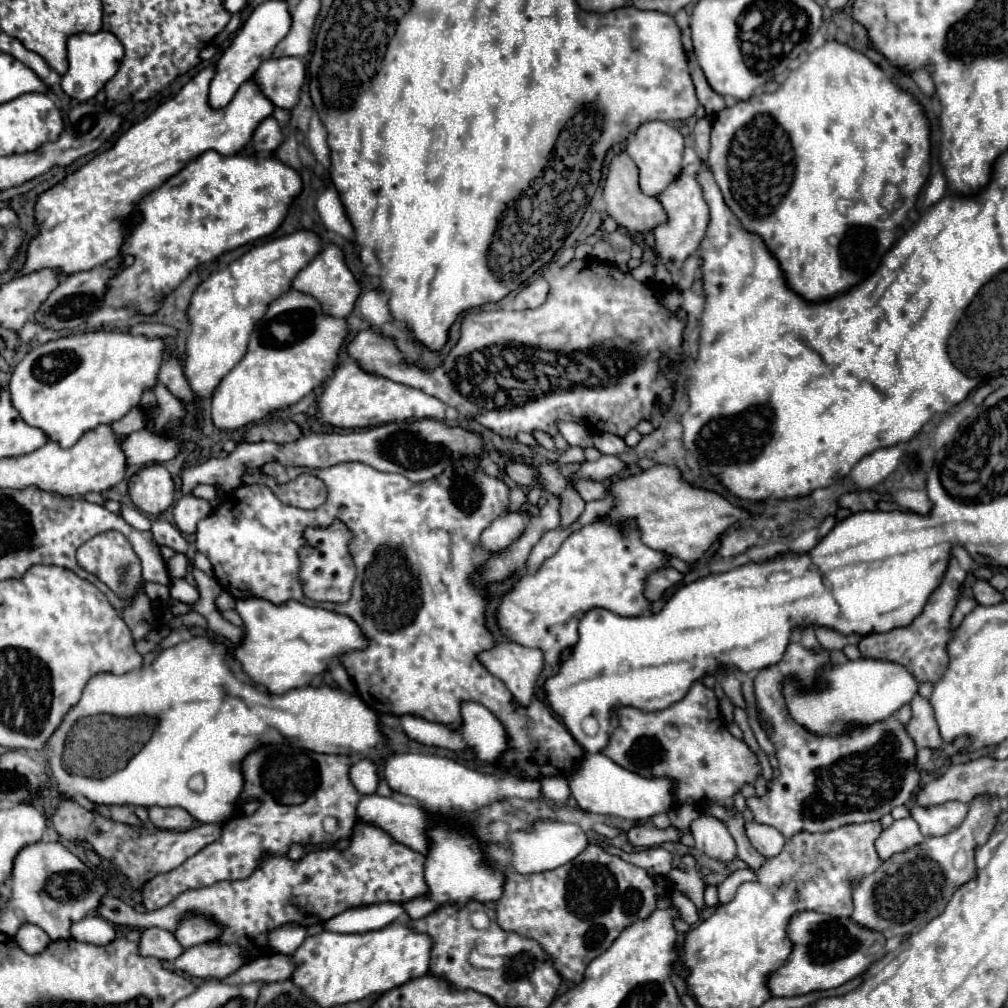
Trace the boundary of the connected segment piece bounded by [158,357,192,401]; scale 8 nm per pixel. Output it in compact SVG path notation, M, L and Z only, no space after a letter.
M168 357L162 365L160 365L160 371L158 371L158 381L164 383L170 393L182 401L192 401L192 391L184 379L184 373L182 373L182 365L176 357Z

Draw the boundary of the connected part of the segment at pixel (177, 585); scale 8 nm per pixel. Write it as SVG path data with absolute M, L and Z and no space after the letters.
M172 579L170 581L170 597L176 599L176 601L182 601L182 603L192 605L192 603L198 601L200 595L198 595L196 587L188 585L184 579Z

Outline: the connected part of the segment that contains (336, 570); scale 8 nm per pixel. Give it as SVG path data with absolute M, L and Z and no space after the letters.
M334 519L328 527L306 527L306 543L300 547L300 585L308 599L312 601L330 601L330 603L348 603L352 597L352 585L356 579L356 567L350 553L352 531L340 521Z

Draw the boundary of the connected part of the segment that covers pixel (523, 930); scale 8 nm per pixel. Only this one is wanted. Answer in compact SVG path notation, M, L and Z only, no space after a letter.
M590 843L576 859L558 869L532 875L510 871L502 899L496 901L496 921L506 931L536 939L544 947L548 959L554 963L554 969L560 973L560 977L572 983L580 983L588 963L602 951L606 951L628 925L638 919L650 917L656 911L658 897L670 895L672 889L674 885L668 877L650 875L646 869L634 867L622 861L620 857L608 855L604 849Z

